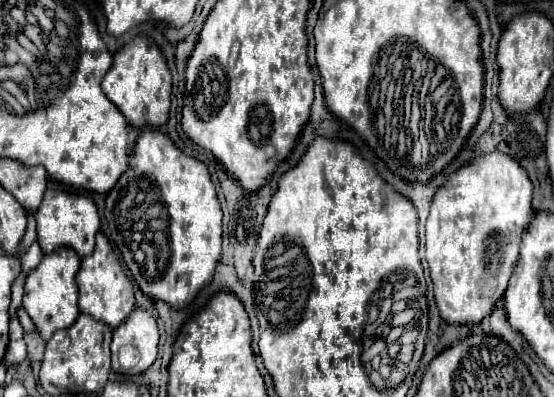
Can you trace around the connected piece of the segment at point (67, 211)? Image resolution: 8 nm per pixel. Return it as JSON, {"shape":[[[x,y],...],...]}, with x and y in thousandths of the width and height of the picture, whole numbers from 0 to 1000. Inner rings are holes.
{"shape":[[[85,479],[74,519],[63,529],[67,559],[67,610],[78,640],[92,640],[106,620],[132,625],[143,650],[153,650],[171,625],[171,594],[179,584],[182,554],[171,509],[150,489],[125,489],[114,479]]]}

